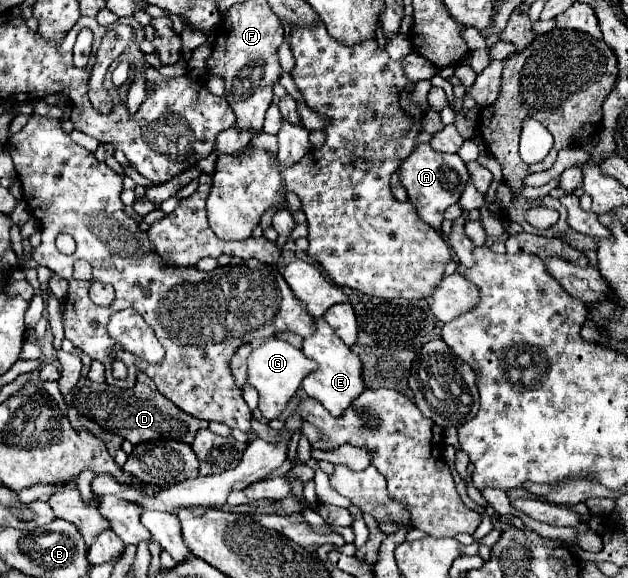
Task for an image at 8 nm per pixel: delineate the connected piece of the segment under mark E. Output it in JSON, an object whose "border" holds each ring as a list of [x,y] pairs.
{"border":[[[317,320],[315,334],[303,340],[303,352],[307,358],[313,358],[319,364],[319,370],[303,380],[303,390],[311,398],[317,398],[333,416],[343,414],[343,410],[347,410],[347,406],[351,406],[351,402],[365,390],[361,358],[353,356],[351,348],[331,330],[325,320]]]}

